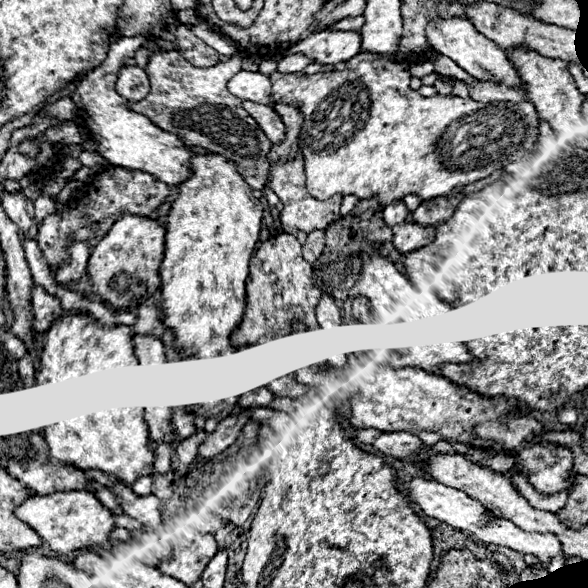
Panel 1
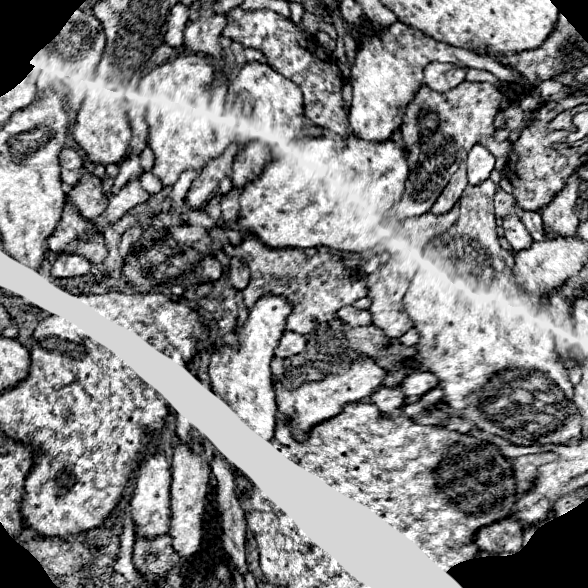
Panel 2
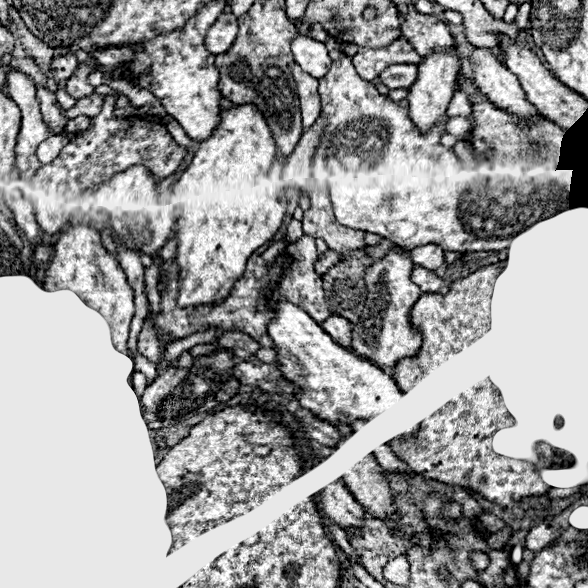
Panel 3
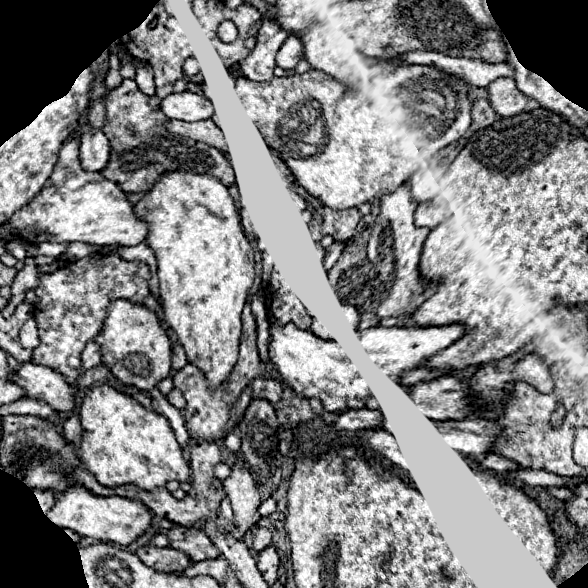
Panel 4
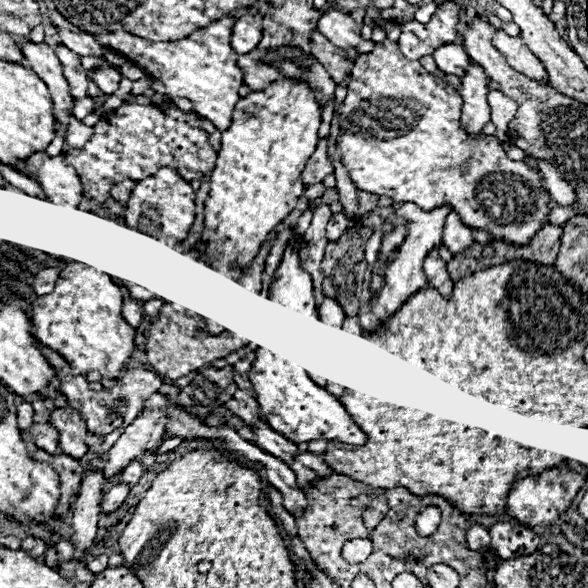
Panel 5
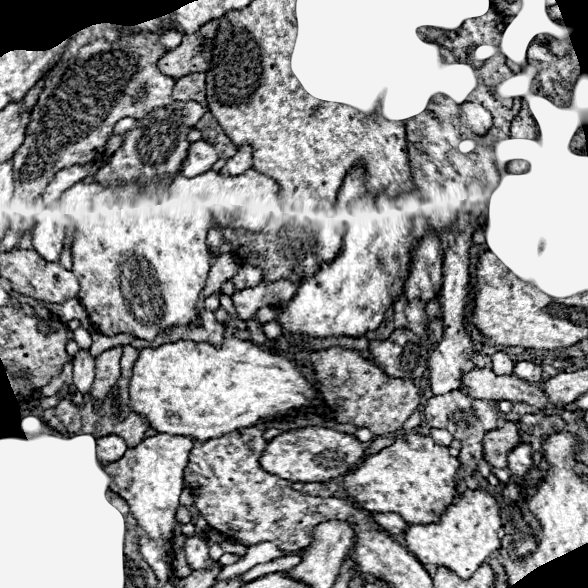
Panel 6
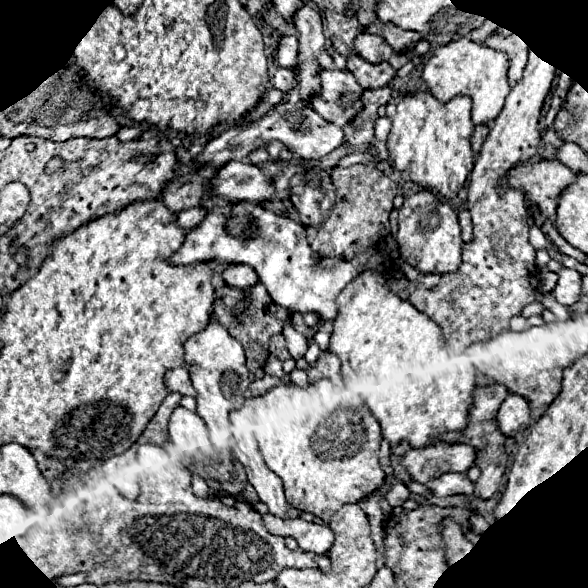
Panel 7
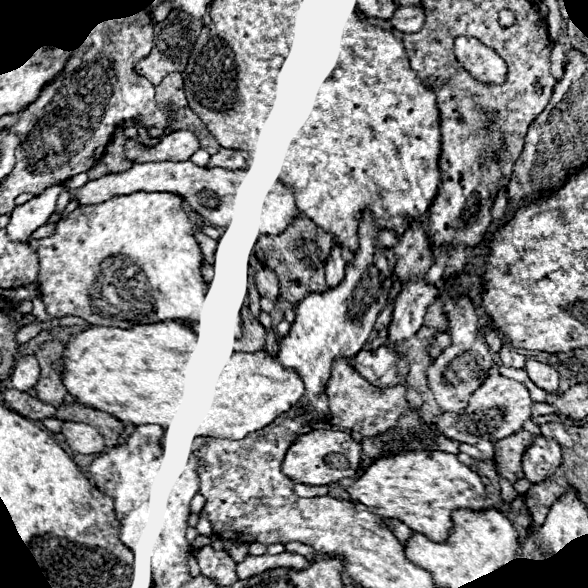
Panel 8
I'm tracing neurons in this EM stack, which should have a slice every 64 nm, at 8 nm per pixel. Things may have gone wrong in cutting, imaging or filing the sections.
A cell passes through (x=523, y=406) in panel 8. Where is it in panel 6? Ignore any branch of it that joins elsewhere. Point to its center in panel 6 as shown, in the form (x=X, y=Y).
(x=466, y=418)

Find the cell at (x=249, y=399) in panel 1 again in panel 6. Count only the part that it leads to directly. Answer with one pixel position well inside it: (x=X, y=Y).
(x=385, y=329)

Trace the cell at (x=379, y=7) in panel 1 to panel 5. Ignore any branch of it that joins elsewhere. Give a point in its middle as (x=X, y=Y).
(x=474, y=90)

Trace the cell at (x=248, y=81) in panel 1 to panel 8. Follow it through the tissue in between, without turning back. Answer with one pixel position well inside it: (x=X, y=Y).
(x=24, y=377)

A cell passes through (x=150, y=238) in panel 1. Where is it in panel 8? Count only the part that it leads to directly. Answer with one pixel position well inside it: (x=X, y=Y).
(x=321, y=456)

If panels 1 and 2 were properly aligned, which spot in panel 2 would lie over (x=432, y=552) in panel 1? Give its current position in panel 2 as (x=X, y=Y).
(x=91, y=527)

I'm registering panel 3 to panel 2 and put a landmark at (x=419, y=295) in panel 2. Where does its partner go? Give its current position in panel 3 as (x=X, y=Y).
(x=348, y=209)

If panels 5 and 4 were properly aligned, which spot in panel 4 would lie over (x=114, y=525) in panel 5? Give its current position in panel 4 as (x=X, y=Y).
(x=286, y=581)

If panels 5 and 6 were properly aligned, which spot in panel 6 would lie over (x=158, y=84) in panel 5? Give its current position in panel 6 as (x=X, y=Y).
(x=176, y=504)

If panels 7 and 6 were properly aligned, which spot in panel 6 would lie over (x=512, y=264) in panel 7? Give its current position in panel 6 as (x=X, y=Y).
(x=245, y=519)

